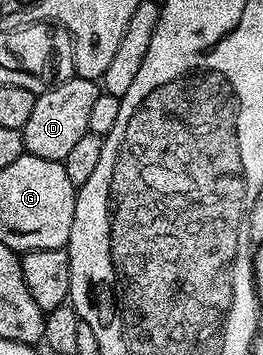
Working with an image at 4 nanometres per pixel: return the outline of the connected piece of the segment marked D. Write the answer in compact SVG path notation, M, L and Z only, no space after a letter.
M74 75L73 79L40 93L31 119L23 129L26 153L30 156L64 162L69 151L75 146L75 142L79 142L83 134L90 132L91 110L95 106L95 98L98 94L98 81L85 80L79 75Z

